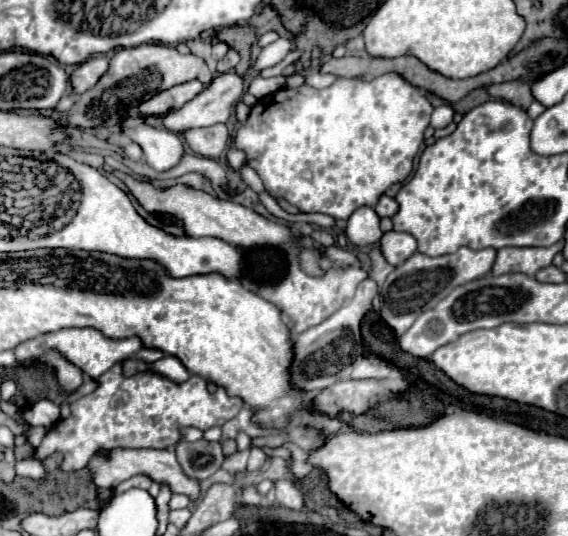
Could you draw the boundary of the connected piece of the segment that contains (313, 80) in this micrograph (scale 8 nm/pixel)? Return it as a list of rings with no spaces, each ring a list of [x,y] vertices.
[[[314,62],[312,70],[310,70],[308,78],[306,78],[306,84],[308,84],[308,86],[314,86],[314,88],[328,88],[328,86],[332,86],[332,84],[336,82],[336,76],[332,76],[332,74],[320,74],[318,70],[320,70],[320,64]]]

